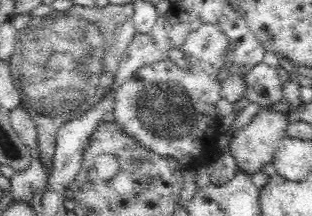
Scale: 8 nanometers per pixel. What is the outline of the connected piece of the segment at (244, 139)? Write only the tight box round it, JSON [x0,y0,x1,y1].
[229,111,286,177]

